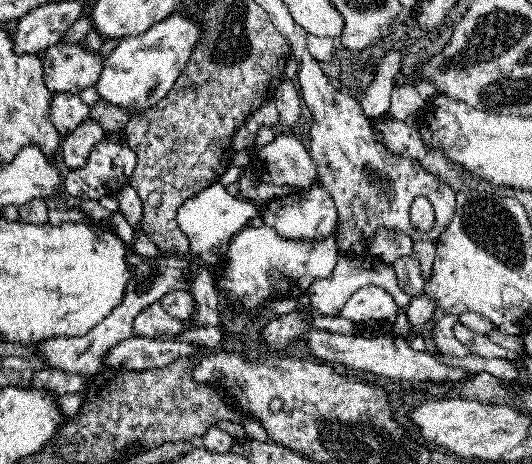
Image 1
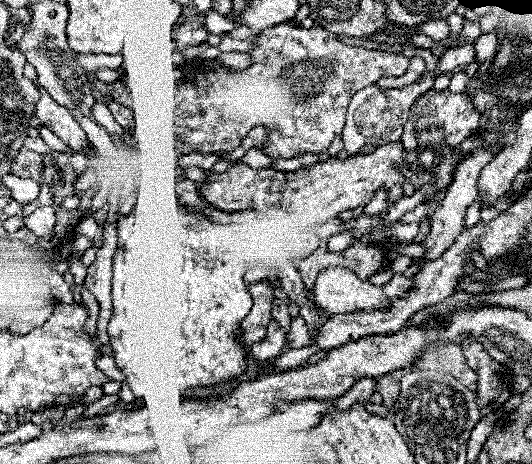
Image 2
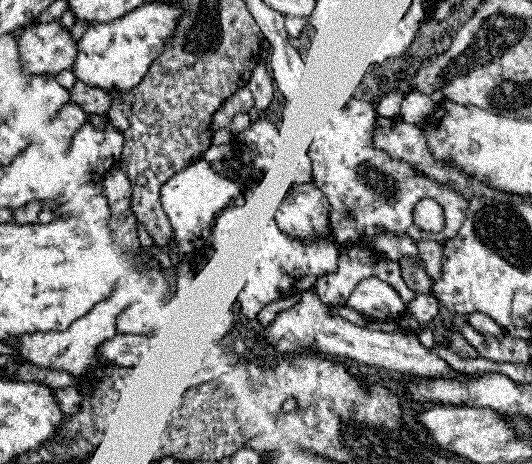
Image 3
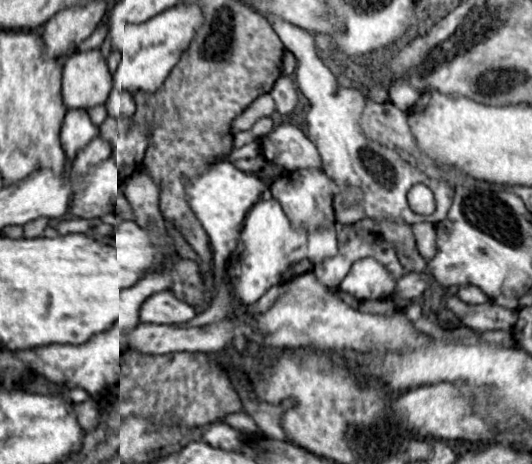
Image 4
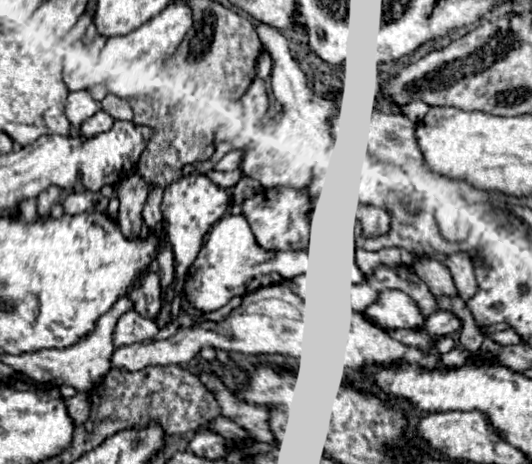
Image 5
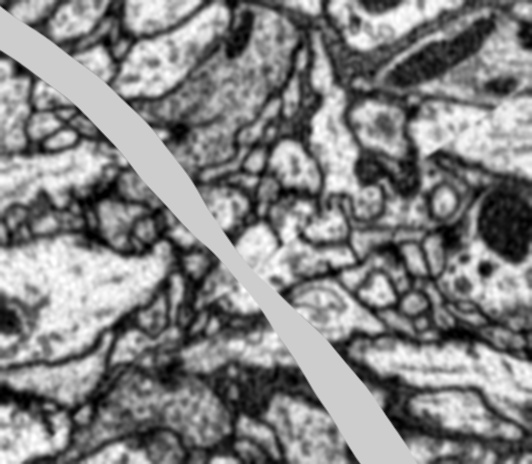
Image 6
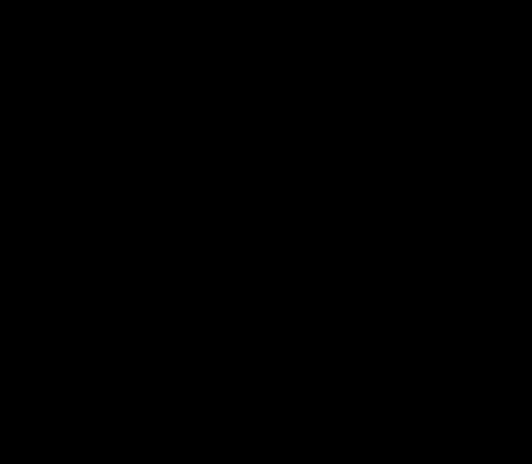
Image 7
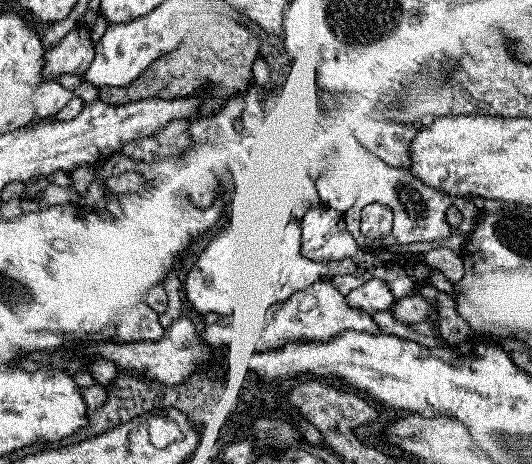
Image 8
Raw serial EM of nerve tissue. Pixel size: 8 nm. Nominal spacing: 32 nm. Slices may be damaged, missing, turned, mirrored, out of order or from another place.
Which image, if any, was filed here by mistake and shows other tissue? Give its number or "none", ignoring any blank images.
2

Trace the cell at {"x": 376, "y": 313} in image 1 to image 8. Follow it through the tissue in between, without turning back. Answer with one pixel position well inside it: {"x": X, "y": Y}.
{"x": 375, "y": 296}

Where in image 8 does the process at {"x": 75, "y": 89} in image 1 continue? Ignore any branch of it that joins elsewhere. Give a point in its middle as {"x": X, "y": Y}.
{"x": 76, "y": 54}

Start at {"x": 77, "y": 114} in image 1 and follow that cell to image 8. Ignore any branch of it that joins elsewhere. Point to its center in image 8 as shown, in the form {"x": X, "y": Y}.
{"x": 50, "y": 98}

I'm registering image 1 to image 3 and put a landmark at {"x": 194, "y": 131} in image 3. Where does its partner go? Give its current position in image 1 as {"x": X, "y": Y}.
{"x": 212, "y": 150}

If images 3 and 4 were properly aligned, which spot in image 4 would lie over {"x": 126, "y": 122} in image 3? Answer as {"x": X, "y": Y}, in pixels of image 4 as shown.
{"x": 148, "y": 128}

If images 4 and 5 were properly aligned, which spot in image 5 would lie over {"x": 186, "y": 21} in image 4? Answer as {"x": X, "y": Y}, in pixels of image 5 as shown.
{"x": 172, "y": 26}

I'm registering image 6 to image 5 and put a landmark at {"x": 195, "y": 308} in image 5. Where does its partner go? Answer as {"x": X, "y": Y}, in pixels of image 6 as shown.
{"x": 228, "y": 312}

